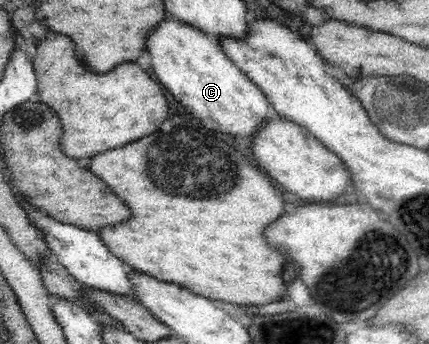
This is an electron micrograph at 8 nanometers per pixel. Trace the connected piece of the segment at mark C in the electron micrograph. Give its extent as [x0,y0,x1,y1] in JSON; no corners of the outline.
[148,18,276,138]

